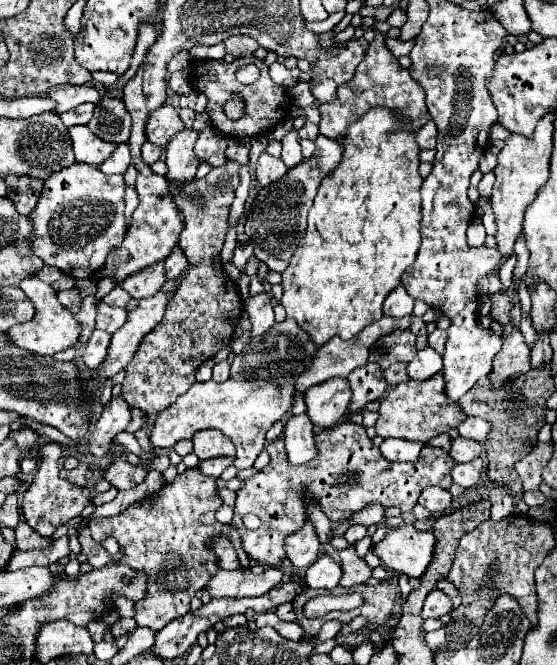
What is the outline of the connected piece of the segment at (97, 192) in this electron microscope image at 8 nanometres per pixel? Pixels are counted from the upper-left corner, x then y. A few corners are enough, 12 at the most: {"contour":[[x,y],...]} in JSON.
{"contour":[[124,177],[46,179],[32,251],[74,279],[122,243]]}

